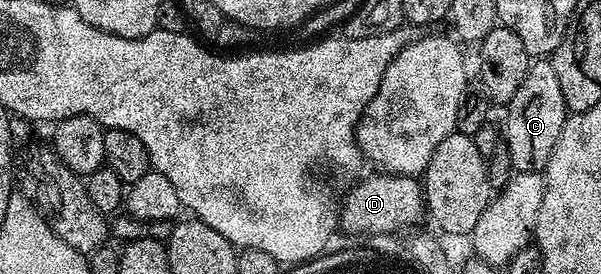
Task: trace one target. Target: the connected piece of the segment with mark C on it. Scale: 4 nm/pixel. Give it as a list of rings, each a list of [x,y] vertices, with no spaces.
[[[540,58],[529,63],[526,78],[518,86],[518,94],[506,106],[508,117],[502,124],[502,140],[508,144],[512,166],[516,172],[540,172],[547,166],[550,154],[562,134],[564,119],[570,114],[558,86],[551,59]]]

